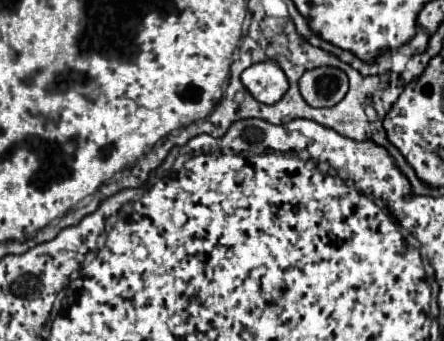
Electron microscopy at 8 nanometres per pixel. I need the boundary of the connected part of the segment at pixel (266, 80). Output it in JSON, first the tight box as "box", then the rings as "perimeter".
{"box":[241,62,289,104],"perimeter":[[[259,62],[249,66],[241,74],[241,82],[249,90],[249,94],[263,104],[279,102],[289,88],[287,78],[277,62]]]}

